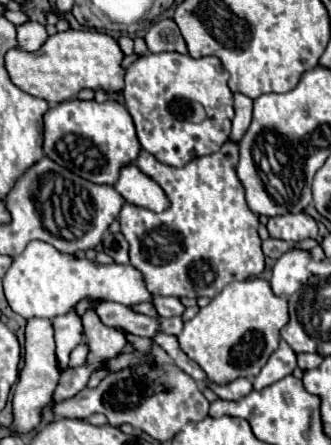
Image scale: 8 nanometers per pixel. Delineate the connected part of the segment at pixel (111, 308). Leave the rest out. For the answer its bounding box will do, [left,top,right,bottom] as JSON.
[94,301,182,337]

